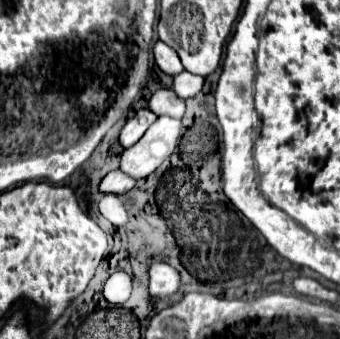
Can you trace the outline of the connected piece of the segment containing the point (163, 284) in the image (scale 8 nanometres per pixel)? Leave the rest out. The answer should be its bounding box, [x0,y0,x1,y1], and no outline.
[150,262,180,298]

